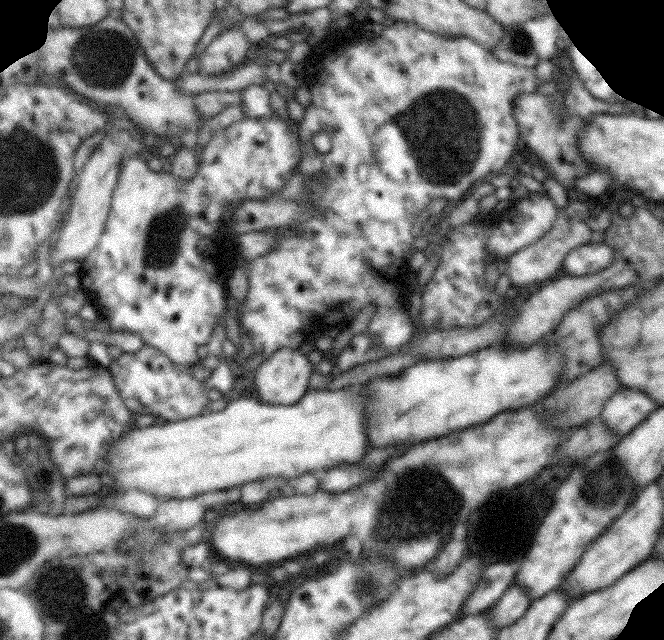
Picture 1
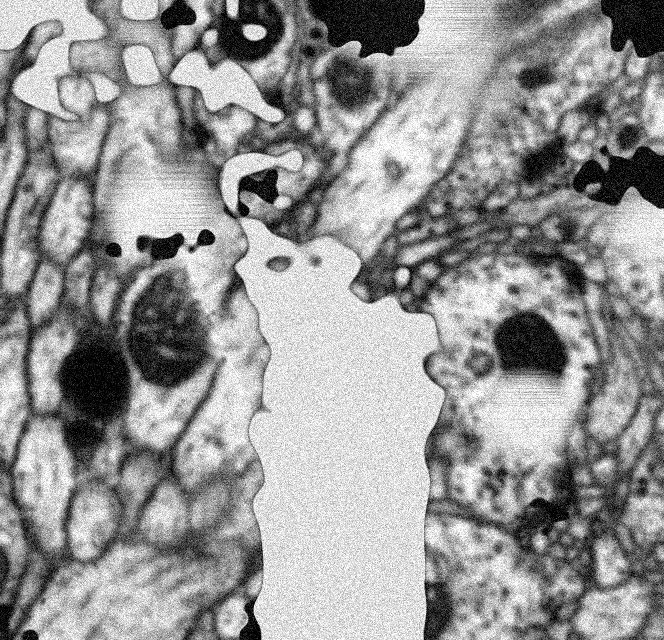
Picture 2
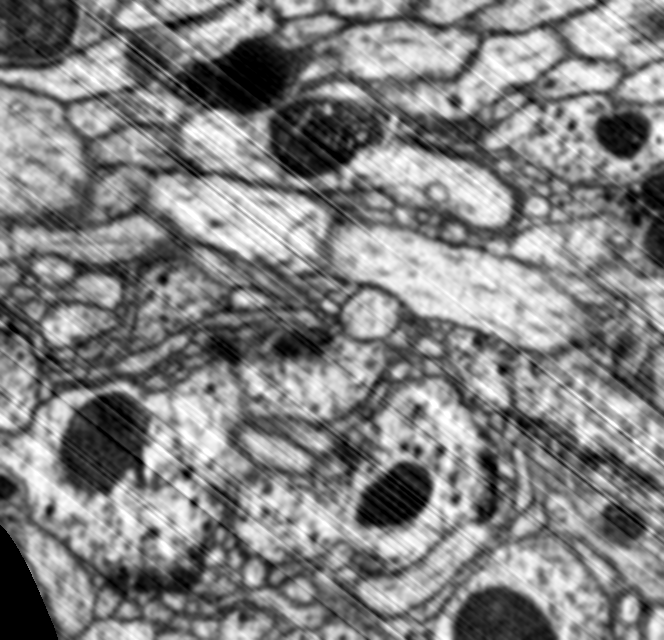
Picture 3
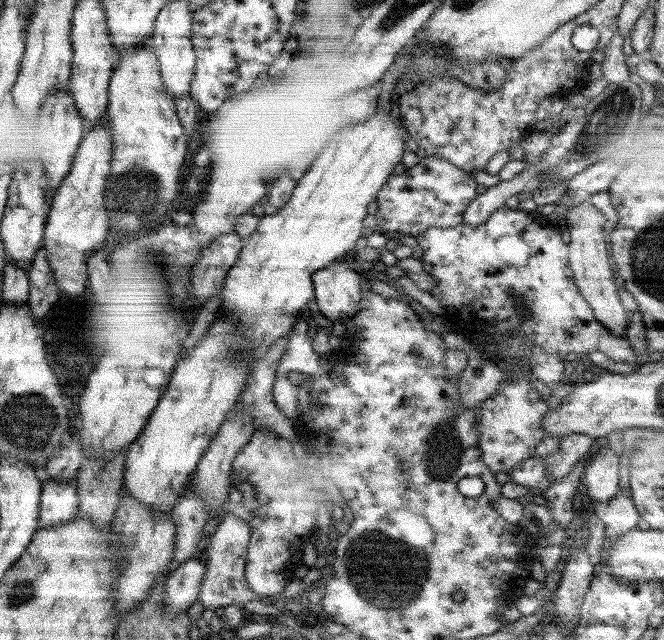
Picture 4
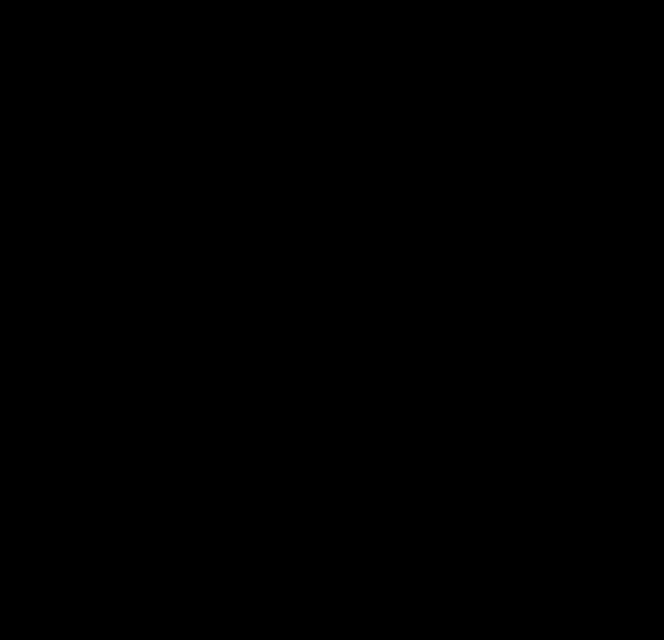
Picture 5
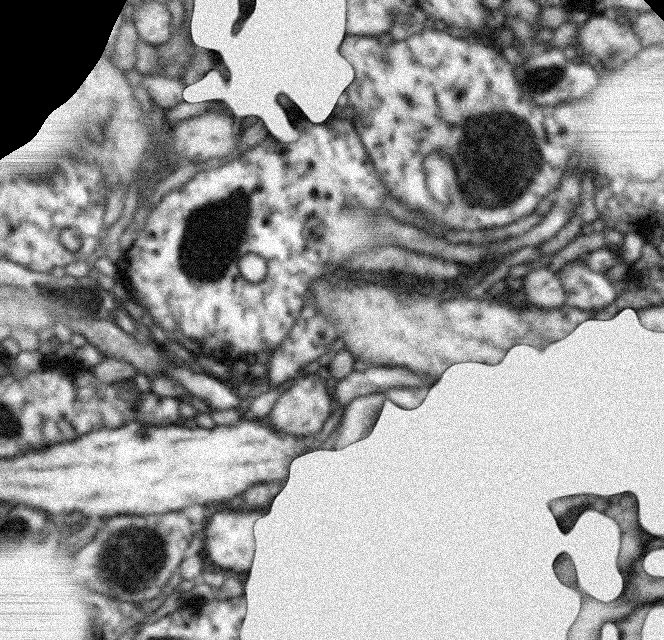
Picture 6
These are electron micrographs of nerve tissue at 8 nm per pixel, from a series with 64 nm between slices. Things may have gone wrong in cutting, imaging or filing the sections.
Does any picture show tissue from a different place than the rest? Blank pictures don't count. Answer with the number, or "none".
none

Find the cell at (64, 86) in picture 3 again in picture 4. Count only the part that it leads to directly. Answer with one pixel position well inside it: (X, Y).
(18, 492)

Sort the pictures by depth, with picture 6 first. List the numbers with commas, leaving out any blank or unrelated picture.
6, 2, 3, 1, 4

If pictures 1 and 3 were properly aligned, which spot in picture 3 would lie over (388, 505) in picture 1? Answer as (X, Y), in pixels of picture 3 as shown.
(339, 152)

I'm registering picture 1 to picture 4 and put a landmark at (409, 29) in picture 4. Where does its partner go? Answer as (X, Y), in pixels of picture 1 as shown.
(57, 519)

